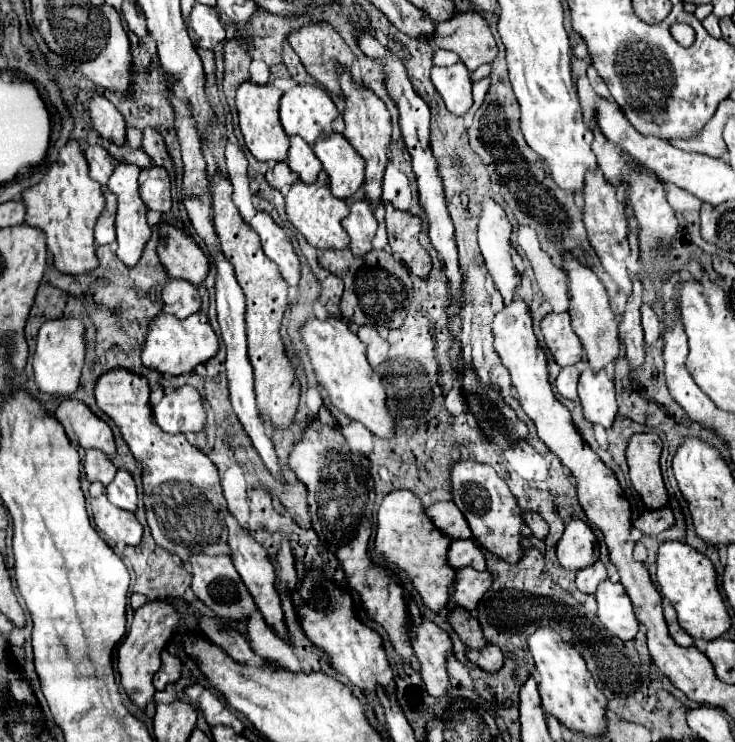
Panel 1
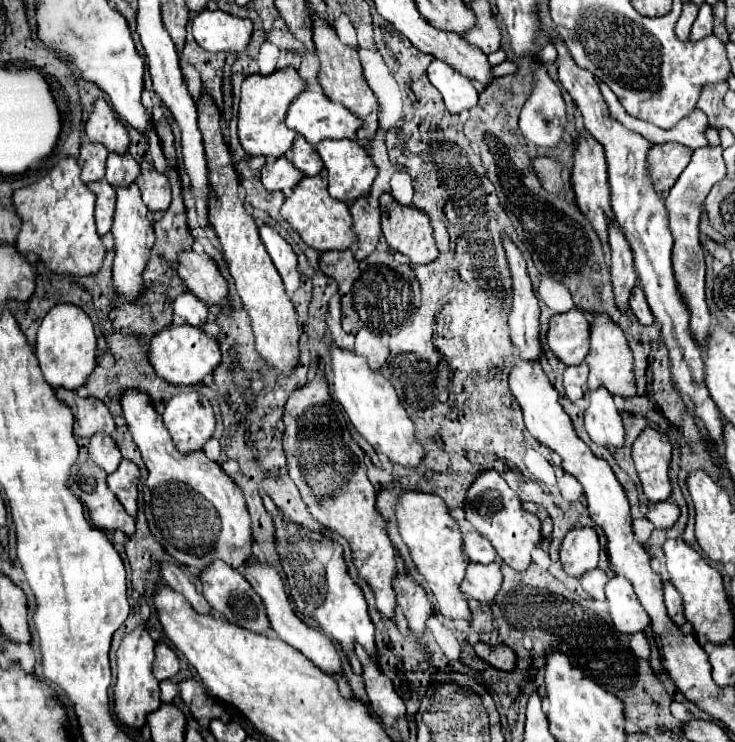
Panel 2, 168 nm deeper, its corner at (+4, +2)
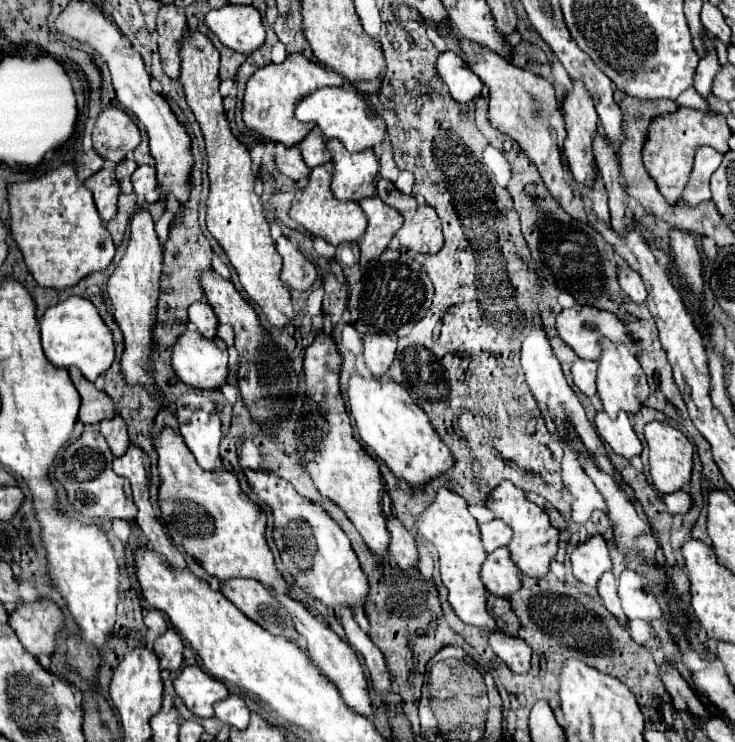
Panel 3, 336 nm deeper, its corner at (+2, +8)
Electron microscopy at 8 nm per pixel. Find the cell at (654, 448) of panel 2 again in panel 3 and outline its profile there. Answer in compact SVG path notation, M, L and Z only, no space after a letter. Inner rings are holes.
M649 422L645 426L645 440L649 444L649 462L655 490L661 494L671 494L679 488L685 488L691 482L693 470L693 444L687 440L687 436L669 424Z

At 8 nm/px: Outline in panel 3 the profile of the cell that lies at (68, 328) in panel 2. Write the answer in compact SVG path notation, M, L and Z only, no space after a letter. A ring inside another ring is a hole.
M71 296L65 302L47 308L47 312L41 318L41 344L45 356L55 366L77 366L89 382L95 382L97 376L107 372L115 360L115 342L111 330L99 316L91 300L81 296Z

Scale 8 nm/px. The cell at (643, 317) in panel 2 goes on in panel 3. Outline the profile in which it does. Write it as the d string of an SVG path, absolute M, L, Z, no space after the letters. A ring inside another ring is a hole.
M619 266L617 268L617 278L623 288L623 292L637 304L643 304L647 298L645 284L641 282L641 276L635 270L629 270L629 266Z

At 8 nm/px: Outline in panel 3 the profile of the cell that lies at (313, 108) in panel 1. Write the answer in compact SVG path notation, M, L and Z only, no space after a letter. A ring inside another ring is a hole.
M319 88L303 98L295 110L295 116L301 122L315 122L327 138L341 140L349 152L361 152L381 144L387 132L381 112L377 112L367 98L361 98L351 88Z

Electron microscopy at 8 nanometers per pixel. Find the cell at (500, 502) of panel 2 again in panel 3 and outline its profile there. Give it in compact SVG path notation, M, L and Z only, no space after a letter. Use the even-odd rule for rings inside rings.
M501 482L491 492L491 496L487 500L487 508L493 510L501 520L509 522L509 526L513 526L513 538L509 542L509 550L511 550L511 556L513 556L515 564L519 566L519 570L525 576L543 578L549 572L549 564L555 560L557 546L559 546L559 530L555 526L551 526L545 510L541 510L537 504L529 502L525 498L525 492L515 488L511 482Z

